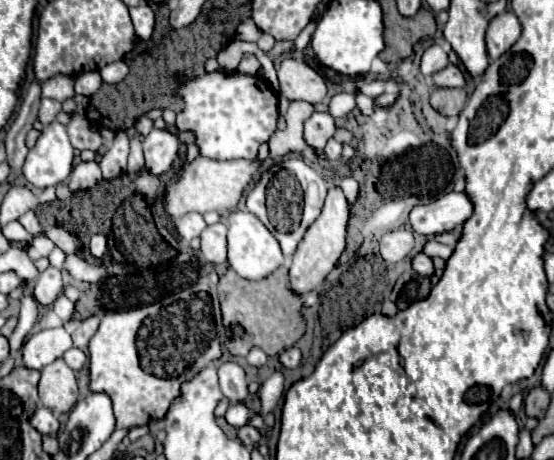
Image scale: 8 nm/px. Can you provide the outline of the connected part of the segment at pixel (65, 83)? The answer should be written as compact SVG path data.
M55 75L55 79L47 79L47 83L43 83L43 97L51 97L63 103L75 95L73 85L75 79L67 79L67 75Z

